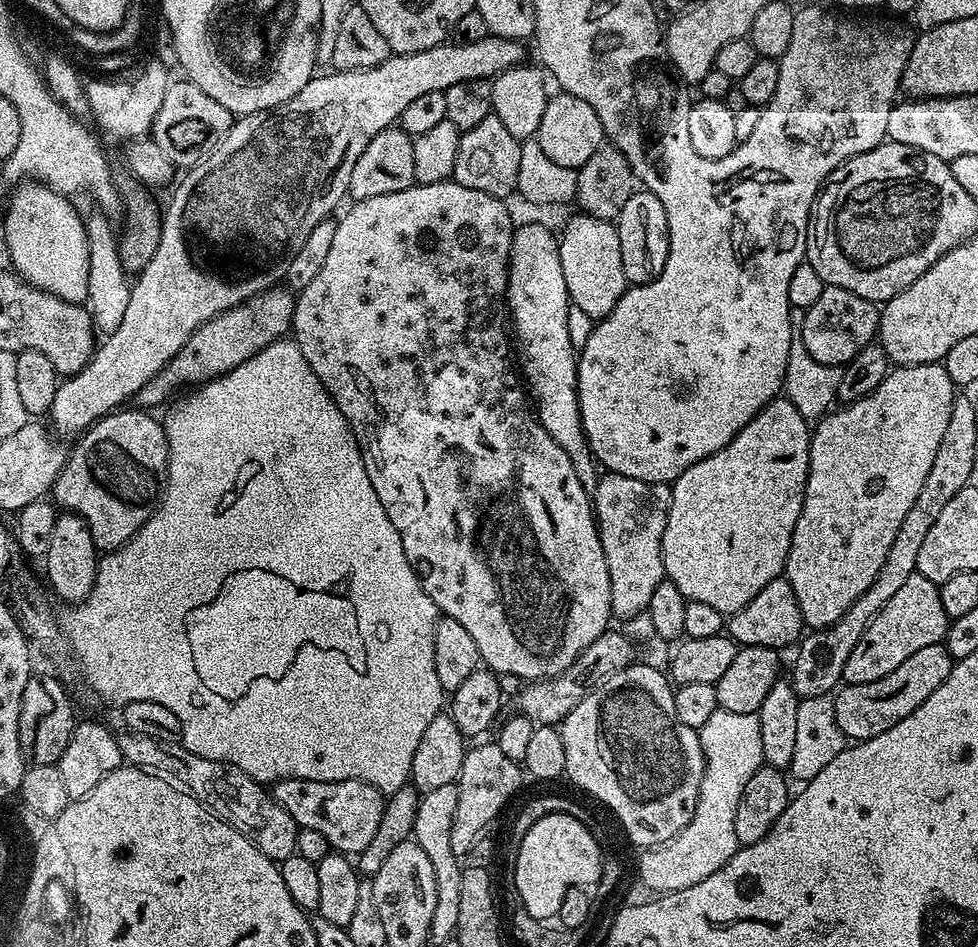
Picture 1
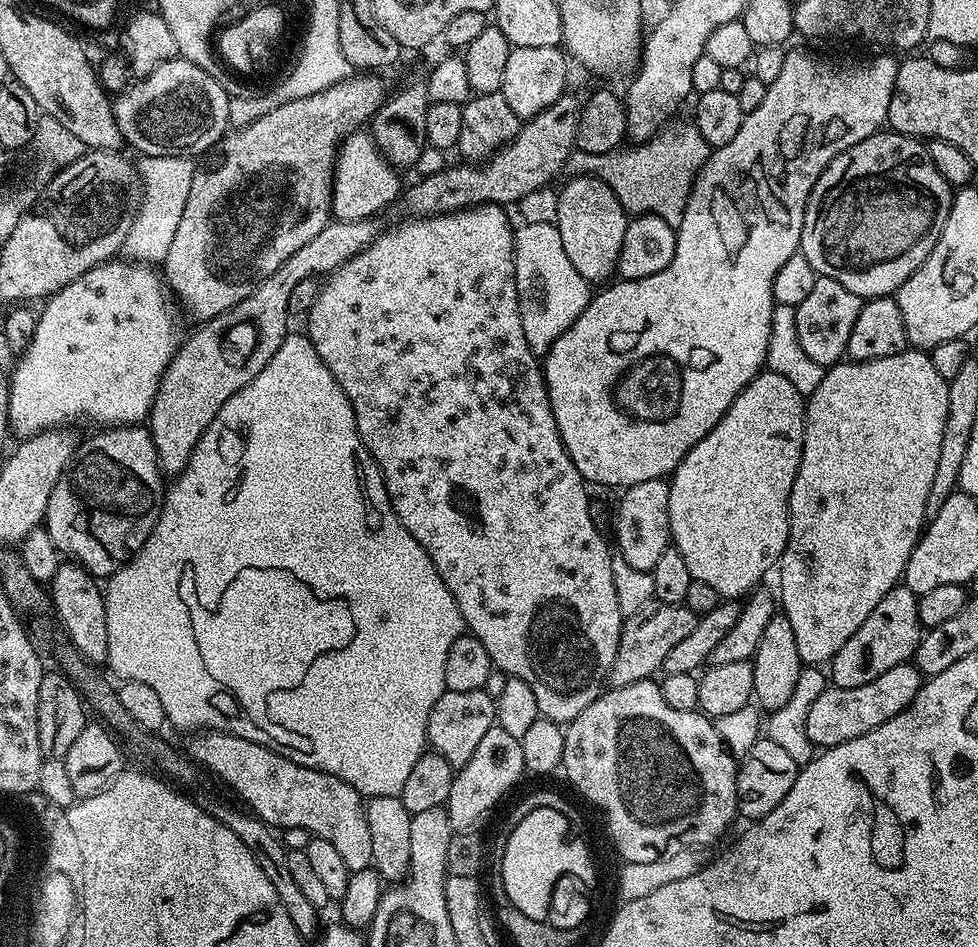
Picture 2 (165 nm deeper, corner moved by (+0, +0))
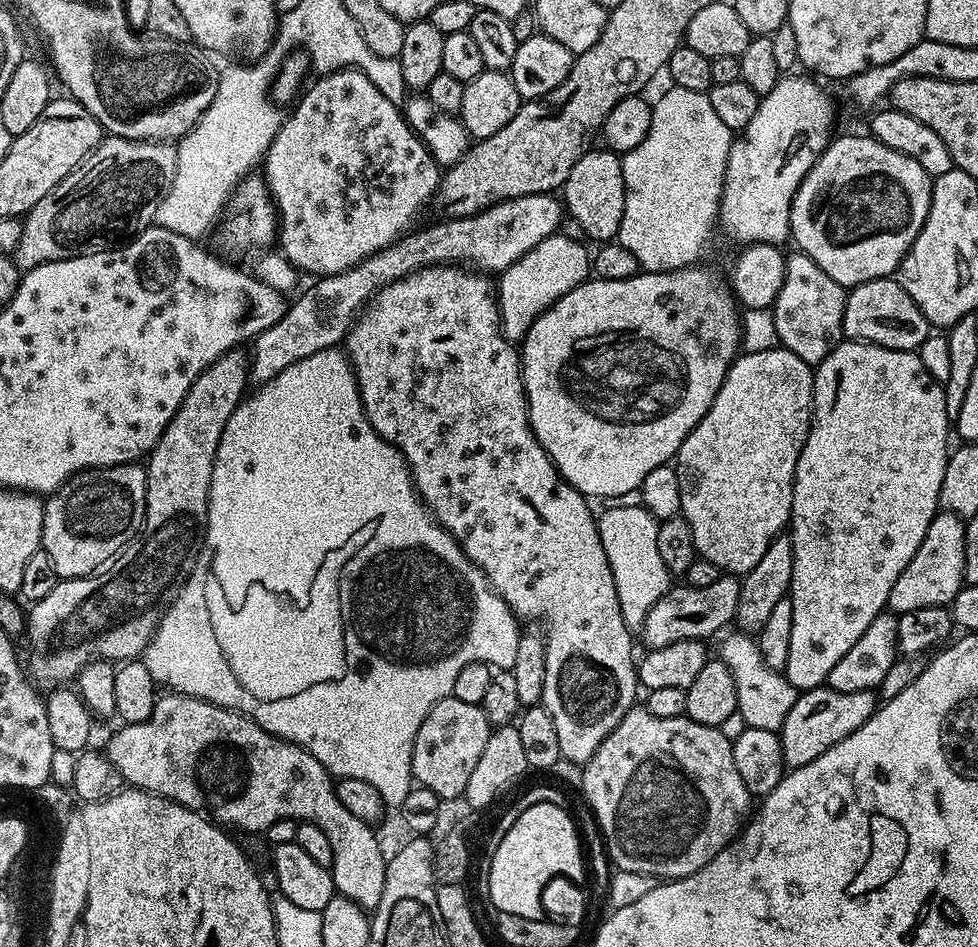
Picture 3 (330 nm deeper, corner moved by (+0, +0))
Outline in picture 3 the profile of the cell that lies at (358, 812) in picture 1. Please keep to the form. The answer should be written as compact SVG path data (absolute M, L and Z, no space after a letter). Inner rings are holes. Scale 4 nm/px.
M179 694L164 695L161 695L157 699L154 706L154 714L150 719L146 722L138 722L137 724L124 724L109 738L106 755L108 761L116 767L116 772L120 775L121 781L125 785L141 789L145 792L153 792L156 796L164 796L167 800L178 802L182 806L192 808L198 813L205 812L215 823L228 830L241 828L244 832L264 834L269 826L274 822L278 822L279 819L292 819L297 822L318 826L318 830L323 830L326 834L326 839L330 842L330 850L334 850L334 858L336 859L334 875L336 877L337 893L350 898L360 908L374 910L382 898L382 886L386 886L386 866L388 865L386 852L380 849L380 840L372 833L373 825L367 820L360 820L354 814L350 814L350 810L346 810L346 806L342 806L342 802L338 802L338 794L336 793L333 777L322 766L322 762L318 762L318 758L314 758L314 754L310 754L306 749L298 747L297 744L291 744L288 740L283 740L266 730L262 730L262 726L258 726L258 722L254 722L251 716L245 716L242 712L232 712L228 708L211 704L205 700L199 700L193 696L181 696Z

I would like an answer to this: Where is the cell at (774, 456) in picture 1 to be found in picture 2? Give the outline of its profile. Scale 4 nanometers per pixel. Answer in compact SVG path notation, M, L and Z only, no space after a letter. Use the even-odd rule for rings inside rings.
M762 370L746 385L734 398L730 410L717 424L695 444L690 451L684 455L682 462L670 477L668 489L670 490L670 530L672 531L671 543L682 554L682 559L686 561L686 570L690 570L693 581L697 584L710 586L721 598L744 598L749 595L761 583L760 580L768 571L775 569L780 562L780 555L784 552L784 547L788 541L788 499L794 486L794 478L798 474L798 466L802 458L802 446L804 445L804 410L806 407L805 397L798 394L794 382L782 374L774 374L767 370Z

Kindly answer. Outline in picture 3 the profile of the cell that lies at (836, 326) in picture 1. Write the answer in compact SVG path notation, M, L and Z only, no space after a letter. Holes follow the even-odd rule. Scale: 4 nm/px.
M799 250L793 253L787 257L782 290L778 290L778 298L770 306L770 311L777 341L786 350L798 354L802 362L815 366L821 364L845 339L846 289L834 282L834 278L830 278L814 258Z

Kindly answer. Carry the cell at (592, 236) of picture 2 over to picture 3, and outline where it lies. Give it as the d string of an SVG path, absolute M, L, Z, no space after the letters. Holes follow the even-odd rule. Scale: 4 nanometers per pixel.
M589 150L574 162L574 170L570 170L570 178L566 178L562 189L562 203L570 220L573 220L590 239L596 240L595 242L612 242L620 235L620 223L624 217L624 179L620 156L611 150L603 151Z

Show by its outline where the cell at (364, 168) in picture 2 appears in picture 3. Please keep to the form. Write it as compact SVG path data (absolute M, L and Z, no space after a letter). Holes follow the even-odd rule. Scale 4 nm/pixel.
M343 68L337 72L321 75L316 79L320 80L314 81L313 84L311 81L303 95L295 101L294 107L291 109L293 112L289 116L287 113L283 117L274 142L270 142L268 151L264 154L262 175L265 182L268 183L268 194L272 197L272 203L276 206L279 251L295 269L299 271L302 269L314 274L313 276L321 277L344 272L358 262L362 262L367 256L373 256L375 252L389 248L391 244L405 235L415 225L412 223L419 218L420 211L427 204L429 207L433 203L436 187L440 185L442 168L419 136L413 132L404 118L403 111L397 104L390 102L390 98L383 96L378 91L378 86L374 86L374 82L370 82L370 78L366 78L364 72L359 72L357 68Z

